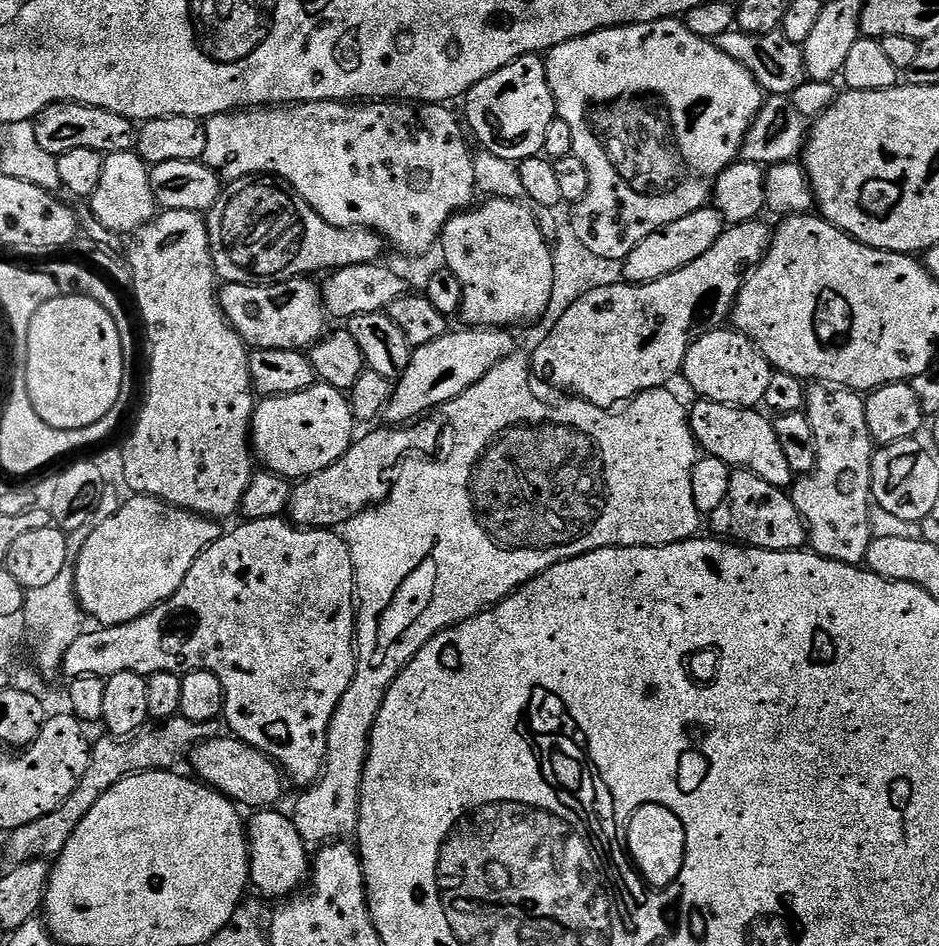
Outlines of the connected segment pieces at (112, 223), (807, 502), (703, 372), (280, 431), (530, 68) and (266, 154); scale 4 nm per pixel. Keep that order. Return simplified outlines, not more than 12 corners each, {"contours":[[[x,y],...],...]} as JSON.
{"contours":[[[109,152],[92,212],[117,234],[155,220],[150,166]],[[808,388],[816,469],[790,495],[811,551],[864,564],[874,441],[865,397]],[[720,326],[686,350],[700,400],[763,405],[774,371],[750,337]],[[317,382],[261,399],[250,448],[299,482],[343,458],[349,397]],[[523,56],[469,90],[479,147],[543,153],[557,119],[548,65]],[[265,106],[207,117],[225,181],[290,182],[404,256],[473,207],[451,107]]]}

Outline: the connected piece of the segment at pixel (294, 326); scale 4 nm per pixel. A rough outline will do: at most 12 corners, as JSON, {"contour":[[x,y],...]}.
{"contour":[[312,278],[224,284],[249,349],[308,350],[326,335]]}

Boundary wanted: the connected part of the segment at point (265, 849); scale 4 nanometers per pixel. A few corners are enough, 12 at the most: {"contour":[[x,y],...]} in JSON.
{"contour":[[291,815],[246,824],[250,884],[275,902],[310,880],[310,848]]}

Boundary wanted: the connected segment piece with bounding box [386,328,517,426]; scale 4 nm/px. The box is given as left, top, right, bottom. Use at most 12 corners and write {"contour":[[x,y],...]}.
{"contour":[[449,330],[413,351],[389,425],[427,417],[517,351],[511,331]]}

